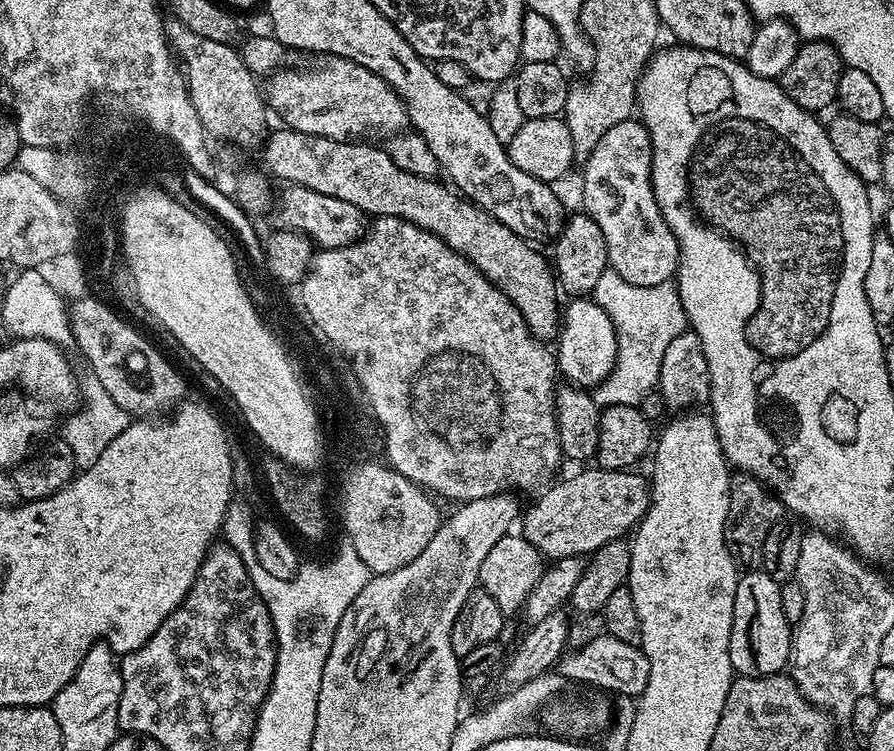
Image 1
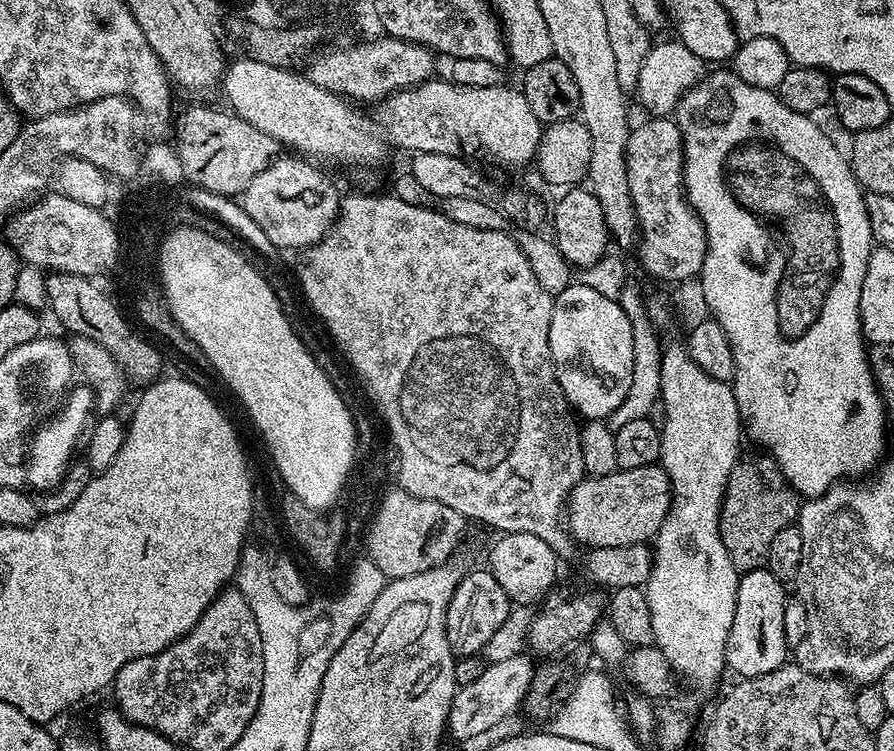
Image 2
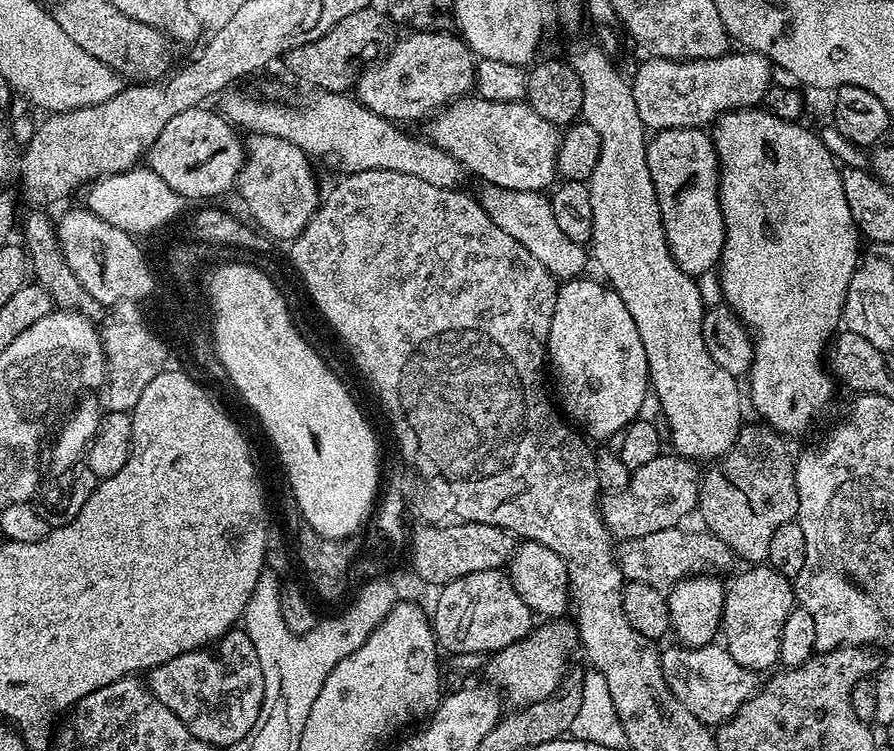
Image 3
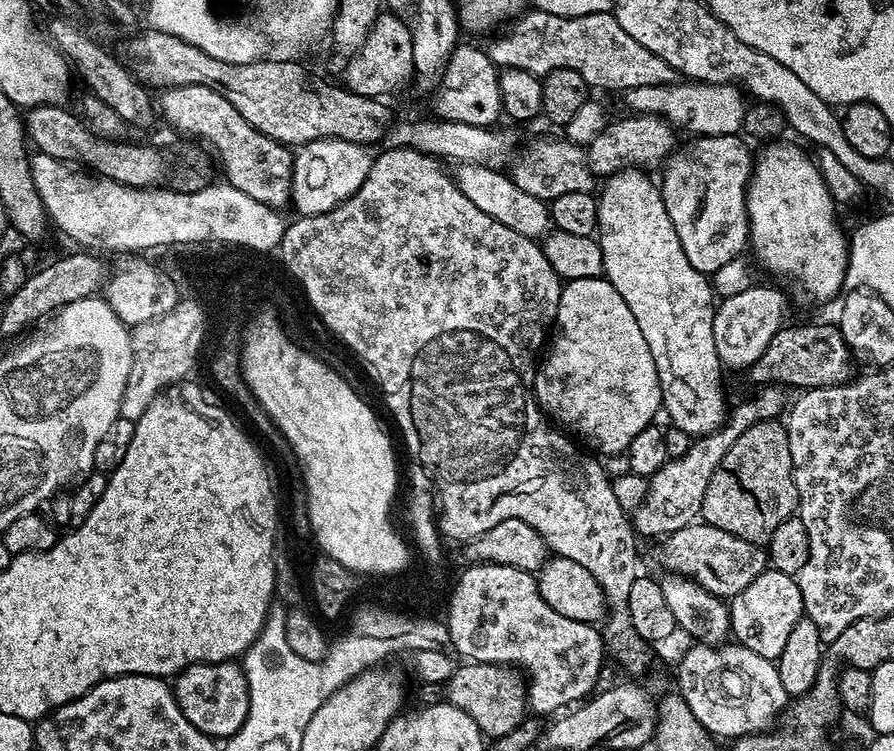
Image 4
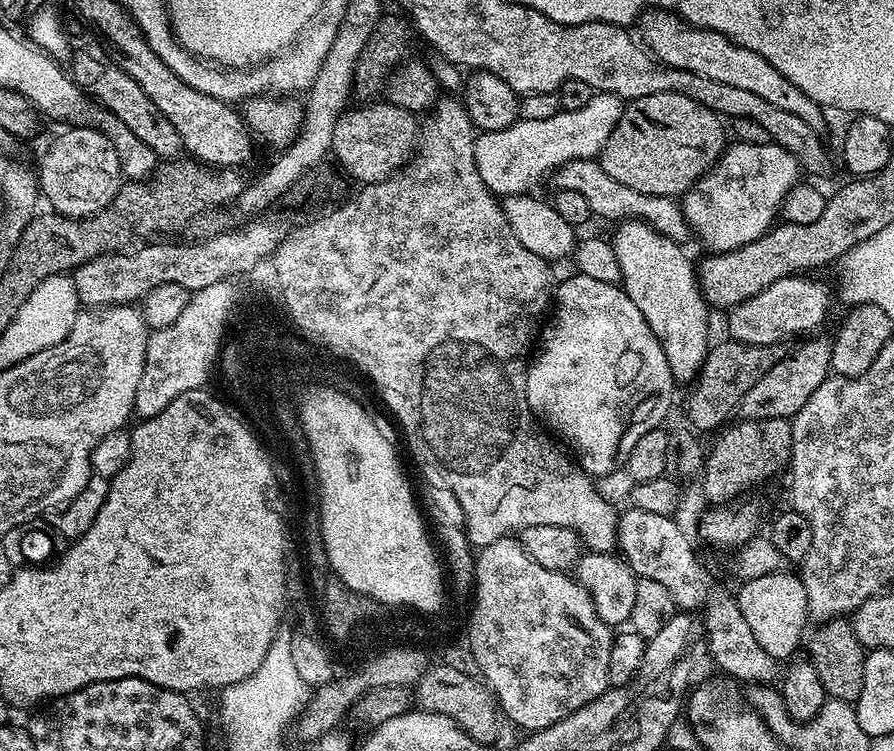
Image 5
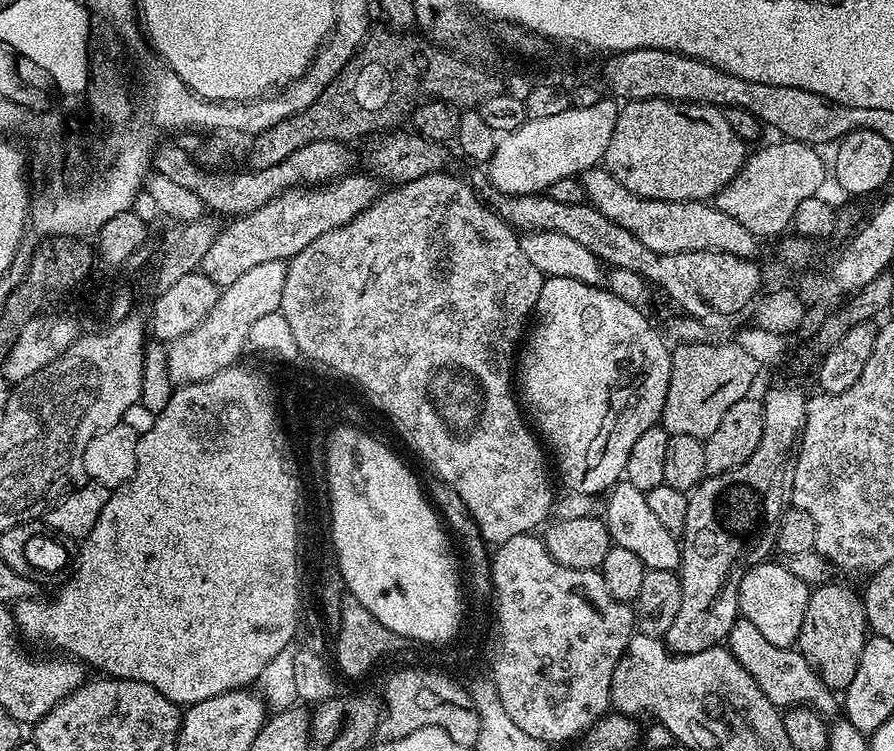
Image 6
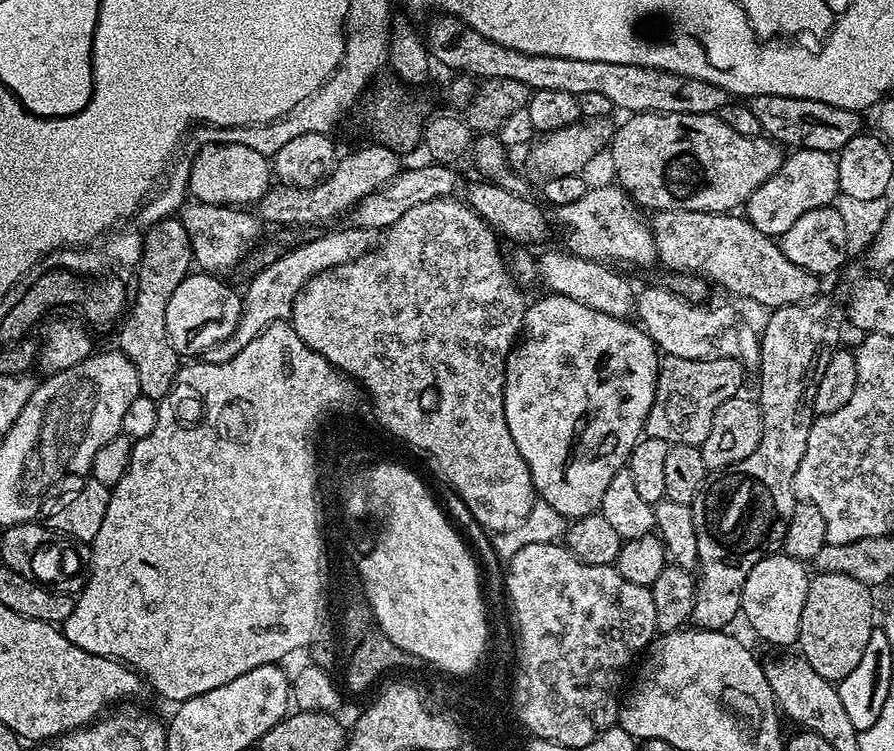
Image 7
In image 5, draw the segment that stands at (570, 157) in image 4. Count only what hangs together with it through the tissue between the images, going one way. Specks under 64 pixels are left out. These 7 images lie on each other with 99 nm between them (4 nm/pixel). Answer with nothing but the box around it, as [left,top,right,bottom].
[550,159,690,242]

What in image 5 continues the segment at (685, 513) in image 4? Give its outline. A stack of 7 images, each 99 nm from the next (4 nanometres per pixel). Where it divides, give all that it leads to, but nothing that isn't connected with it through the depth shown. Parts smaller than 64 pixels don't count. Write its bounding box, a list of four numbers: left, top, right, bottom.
[738,337,832,421]

